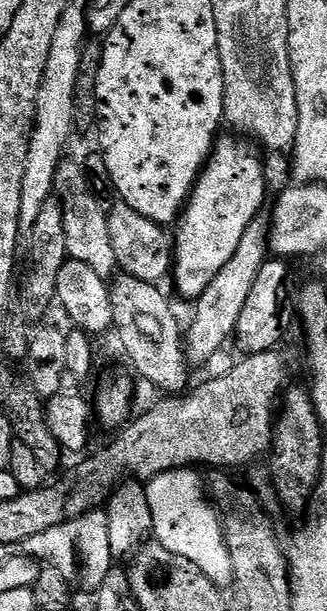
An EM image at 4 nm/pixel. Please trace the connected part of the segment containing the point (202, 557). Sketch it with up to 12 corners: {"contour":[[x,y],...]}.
{"contour":[[188,469],[146,483],[155,542],[224,589],[221,520]]}

